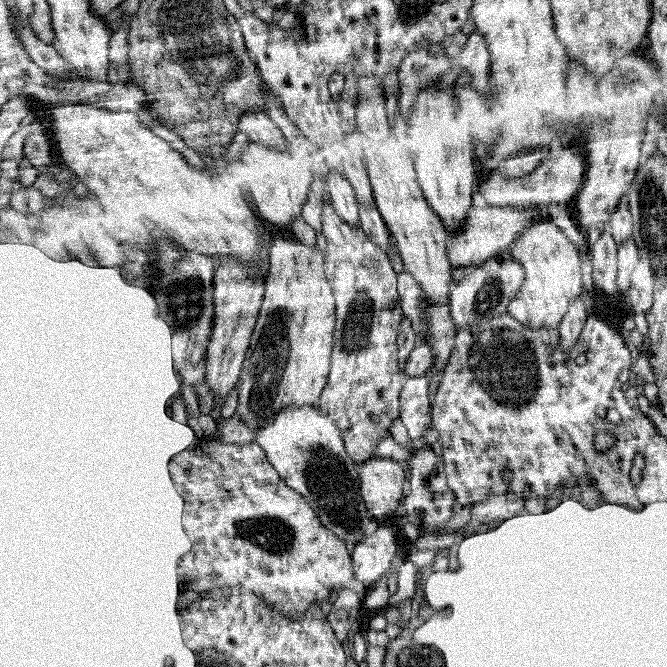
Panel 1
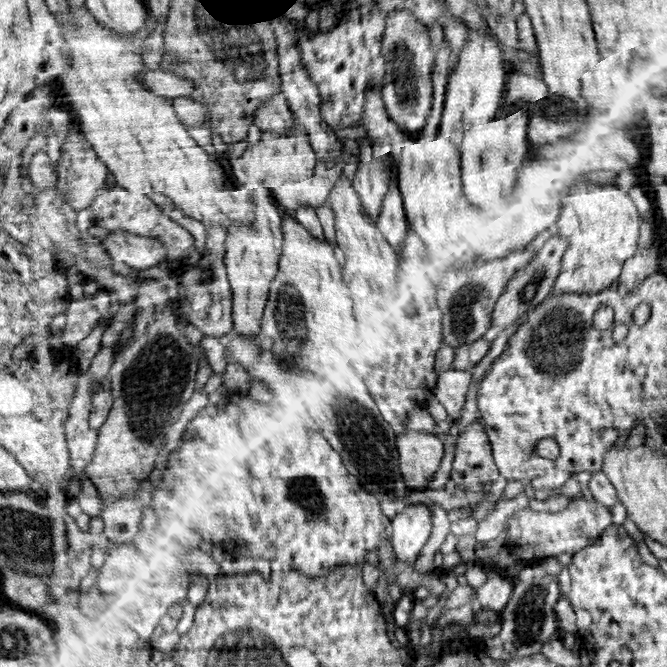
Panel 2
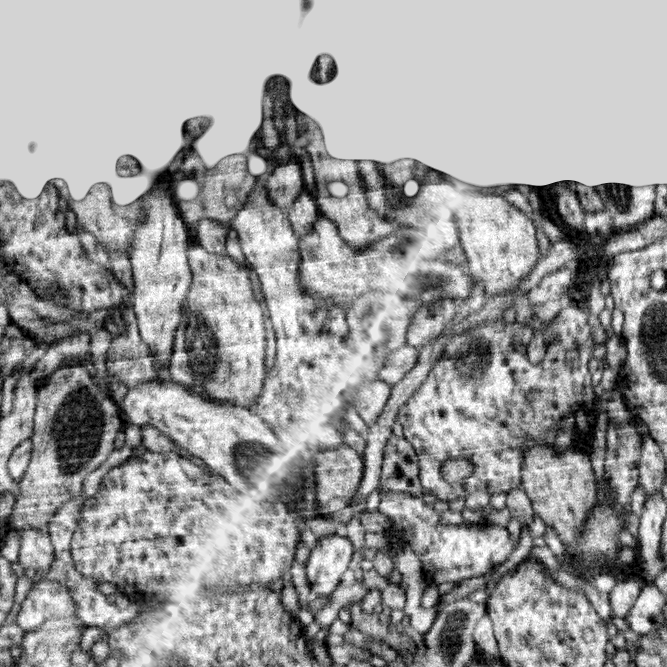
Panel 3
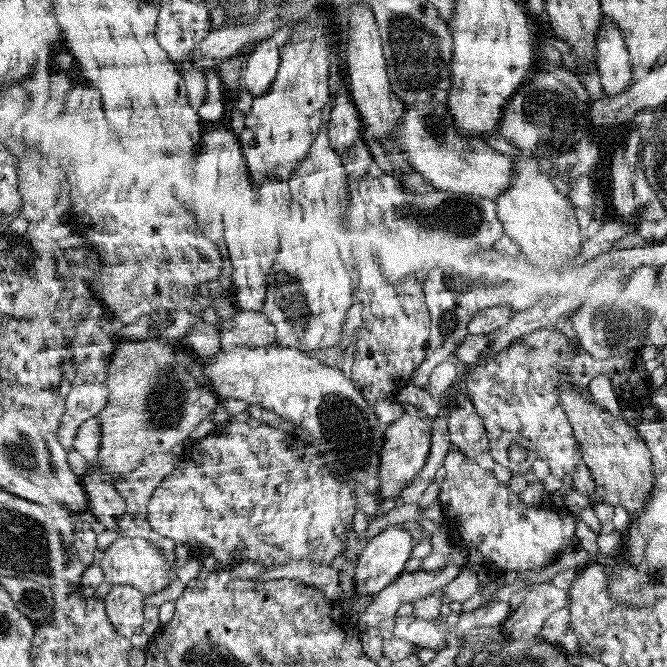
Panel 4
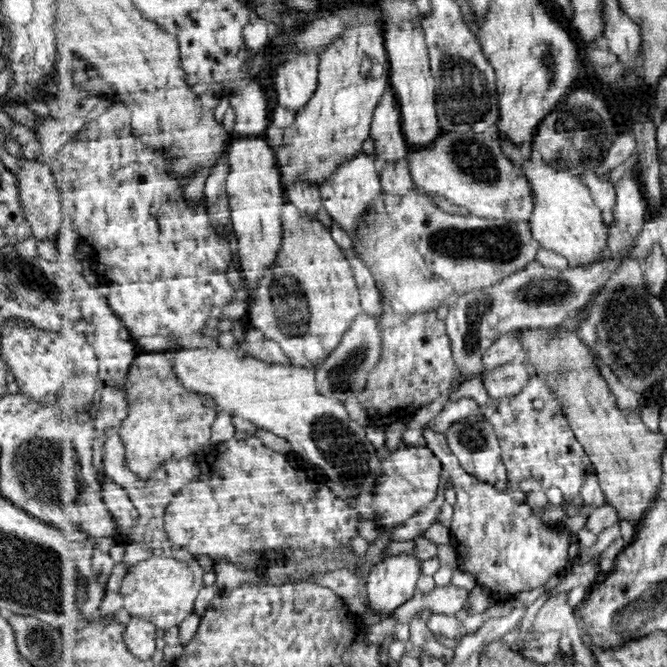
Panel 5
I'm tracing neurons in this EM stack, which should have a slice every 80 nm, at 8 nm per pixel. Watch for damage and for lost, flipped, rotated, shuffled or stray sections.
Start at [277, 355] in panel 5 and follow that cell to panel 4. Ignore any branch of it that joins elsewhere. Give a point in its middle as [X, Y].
[251, 329]

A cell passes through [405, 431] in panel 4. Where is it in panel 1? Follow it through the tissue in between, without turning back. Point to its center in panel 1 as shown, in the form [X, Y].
[382, 483]

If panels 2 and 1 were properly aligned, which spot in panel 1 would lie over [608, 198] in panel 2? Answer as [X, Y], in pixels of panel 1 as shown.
[543, 233]

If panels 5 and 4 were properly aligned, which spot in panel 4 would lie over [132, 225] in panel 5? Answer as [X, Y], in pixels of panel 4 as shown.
[118, 205]

